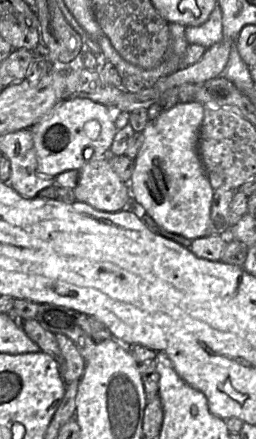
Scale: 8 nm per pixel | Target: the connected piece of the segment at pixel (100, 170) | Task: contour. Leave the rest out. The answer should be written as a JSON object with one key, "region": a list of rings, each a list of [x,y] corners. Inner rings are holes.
{"region":[[[106,157],[87,160],[79,169],[79,180],[73,192],[77,201],[100,211],[116,212],[131,208],[129,186],[115,173]]]}

